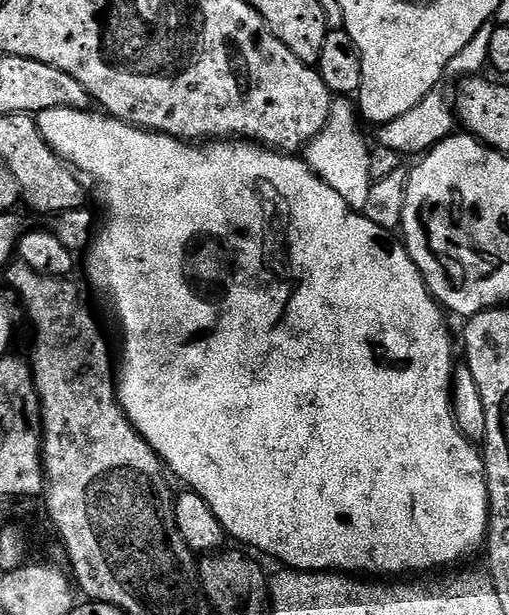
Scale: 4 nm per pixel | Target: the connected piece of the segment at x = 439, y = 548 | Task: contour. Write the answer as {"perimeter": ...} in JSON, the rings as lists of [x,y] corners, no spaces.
{"perimeter":[[[68,107],[45,109],[38,112],[37,122],[41,137],[45,137],[45,141],[59,154],[59,158],[71,164],[80,176],[86,177],[88,180],[91,178],[95,182],[96,189],[99,190],[99,203],[103,206],[103,215],[101,211],[101,226],[94,236],[89,254],[86,256],[86,258],[88,257],[87,275],[91,278],[92,285],[101,294],[111,298],[111,303],[115,306],[115,315],[119,318],[120,325],[123,326],[123,356],[120,359],[118,356],[117,359],[119,403],[123,406],[123,411],[129,417],[129,421],[137,429],[137,433],[158,453],[160,459],[169,468],[170,474],[172,476],[175,474],[183,482],[184,488],[205,497],[205,505],[209,505],[209,509],[213,509],[217,521],[221,521],[224,532],[230,538],[232,535],[237,542],[244,543],[244,545],[239,544],[244,548],[256,547],[260,551],[260,553],[258,552],[260,556],[268,555],[269,558],[276,559],[279,565],[287,569],[350,573],[355,577],[391,577],[387,575],[419,577],[422,571],[439,571],[442,567],[451,567],[454,563],[459,563],[462,559],[477,554],[478,551],[480,554],[484,550],[487,542],[487,526],[491,516],[487,470],[483,464],[480,448],[472,440],[463,436],[461,429],[455,424],[455,410],[451,407],[451,384],[457,360],[455,360],[455,347],[451,344],[451,331],[447,328],[448,316],[445,314],[444,308],[436,303],[431,296],[431,291],[423,280],[423,274],[419,272],[417,265],[409,257],[406,247],[392,232],[379,228],[363,213],[351,208],[345,199],[342,199],[321,177],[311,171],[303,157],[276,151],[254,141],[240,141],[235,137],[228,138],[226,141],[203,141],[200,143],[178,139],[172,135],[162,135],[160,131],[145,131],[133,123],[112,119],[110,115],[100,113],[95,109],[86,111]]]}

